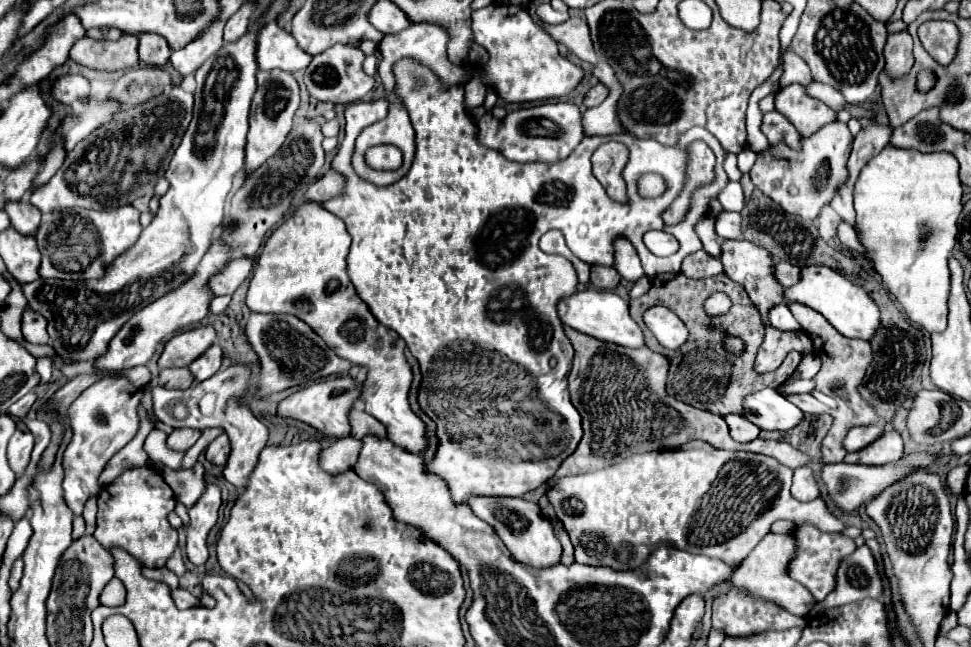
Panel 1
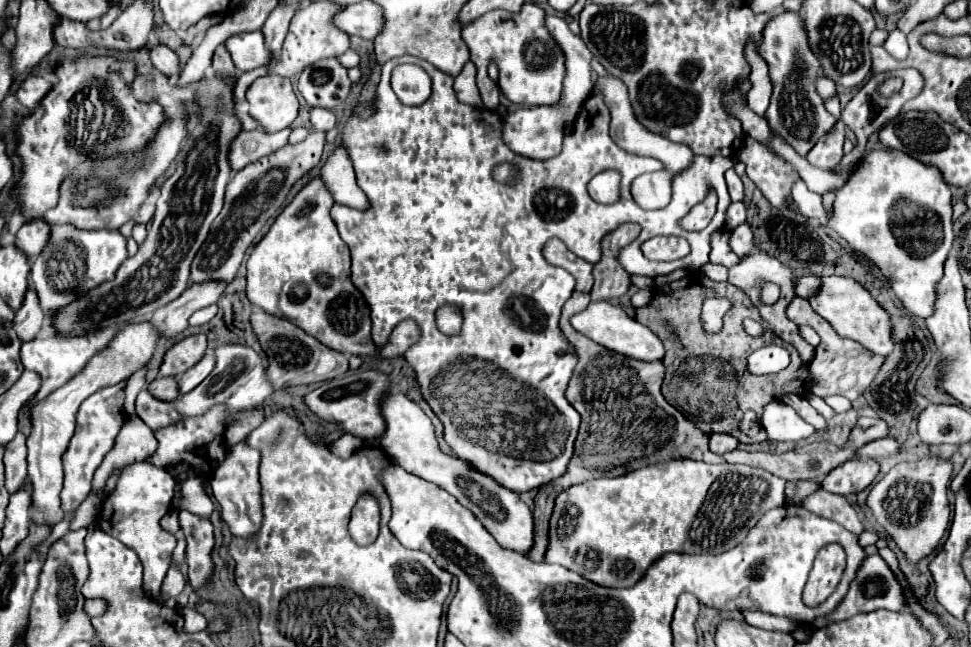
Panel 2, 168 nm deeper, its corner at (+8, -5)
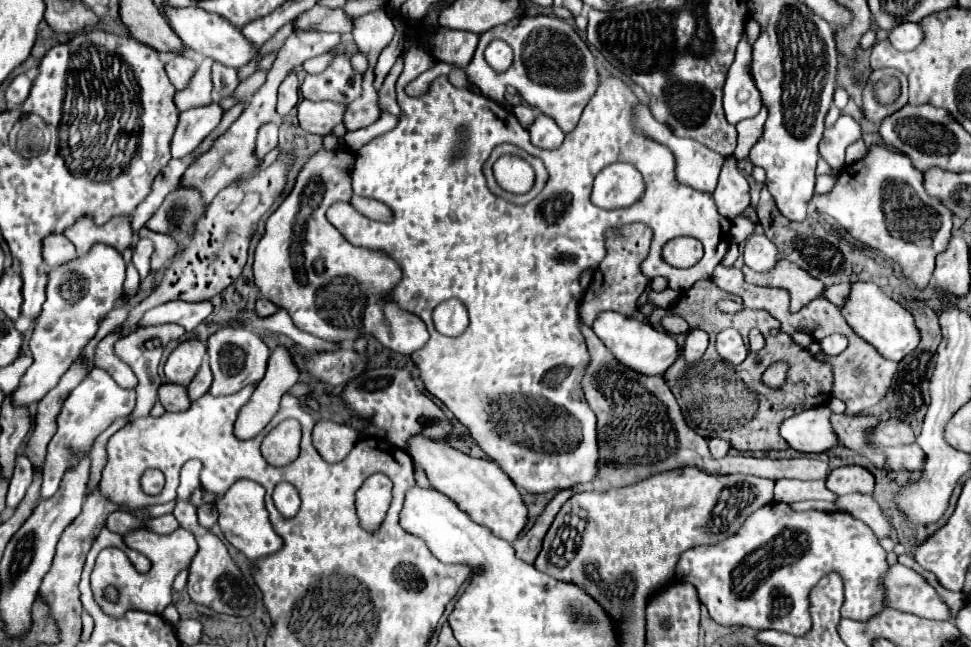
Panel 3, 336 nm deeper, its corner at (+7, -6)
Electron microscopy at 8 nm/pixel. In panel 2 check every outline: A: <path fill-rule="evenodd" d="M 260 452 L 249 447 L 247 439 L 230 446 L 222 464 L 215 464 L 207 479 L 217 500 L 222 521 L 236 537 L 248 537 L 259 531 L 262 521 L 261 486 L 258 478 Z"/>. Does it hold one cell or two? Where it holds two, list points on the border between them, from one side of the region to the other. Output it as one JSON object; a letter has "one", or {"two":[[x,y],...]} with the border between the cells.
{"A":"one"}

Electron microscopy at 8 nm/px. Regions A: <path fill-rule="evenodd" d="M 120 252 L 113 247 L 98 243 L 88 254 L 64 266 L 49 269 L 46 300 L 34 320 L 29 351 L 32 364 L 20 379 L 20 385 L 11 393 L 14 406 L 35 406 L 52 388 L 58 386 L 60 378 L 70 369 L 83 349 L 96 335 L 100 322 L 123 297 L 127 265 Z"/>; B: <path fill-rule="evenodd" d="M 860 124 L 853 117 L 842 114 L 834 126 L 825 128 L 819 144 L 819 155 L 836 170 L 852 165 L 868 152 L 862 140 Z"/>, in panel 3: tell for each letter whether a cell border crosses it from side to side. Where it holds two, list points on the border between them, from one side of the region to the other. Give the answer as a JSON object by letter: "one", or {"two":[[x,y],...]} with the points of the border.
{"A":"one","B":{"two":[[860,138],[845,149],[843,159],[847,164]]}}

